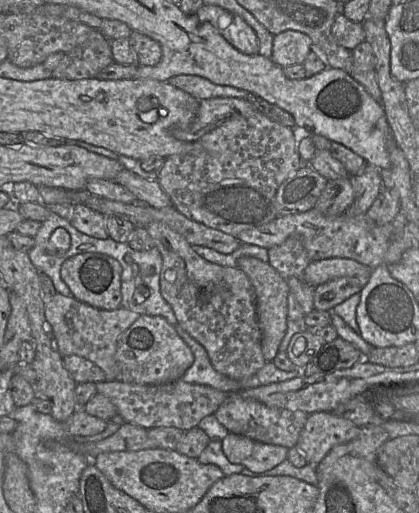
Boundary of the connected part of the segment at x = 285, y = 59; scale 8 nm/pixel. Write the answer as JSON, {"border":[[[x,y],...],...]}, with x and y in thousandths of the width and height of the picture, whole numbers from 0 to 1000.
{"border":[[[687,58],[654,68],[644,115],[671,133],[723,125],[742,97],[745,80],[735,68]]]}

